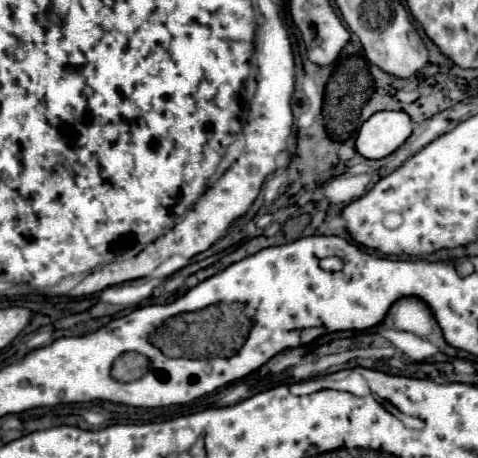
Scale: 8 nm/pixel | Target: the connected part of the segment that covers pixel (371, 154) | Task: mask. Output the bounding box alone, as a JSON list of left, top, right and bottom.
[356,112,412,158]

